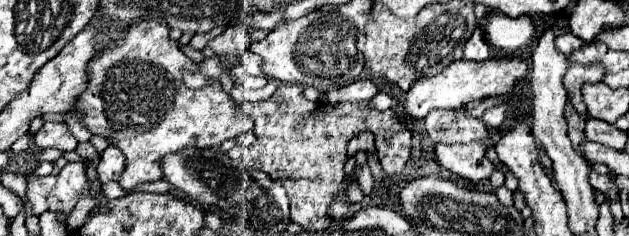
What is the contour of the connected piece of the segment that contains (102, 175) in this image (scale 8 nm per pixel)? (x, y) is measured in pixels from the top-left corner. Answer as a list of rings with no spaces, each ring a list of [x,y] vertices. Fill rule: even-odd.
[[[109,146],[103,154],[101,154],[101,162],[97,166],[97,174],[99,174],[99,180],[101,184],[107,184],[111,180],[119,180],[121,174],[125,170],[125,156],[119,148],[113,148]]]

